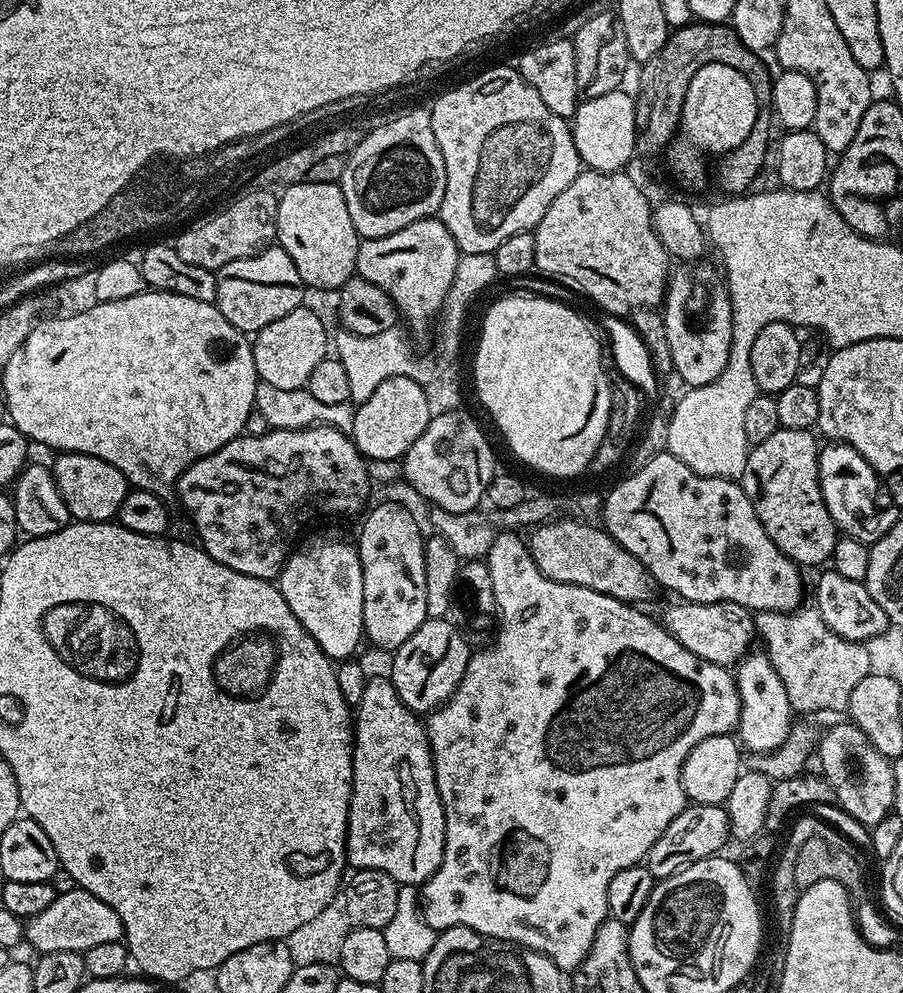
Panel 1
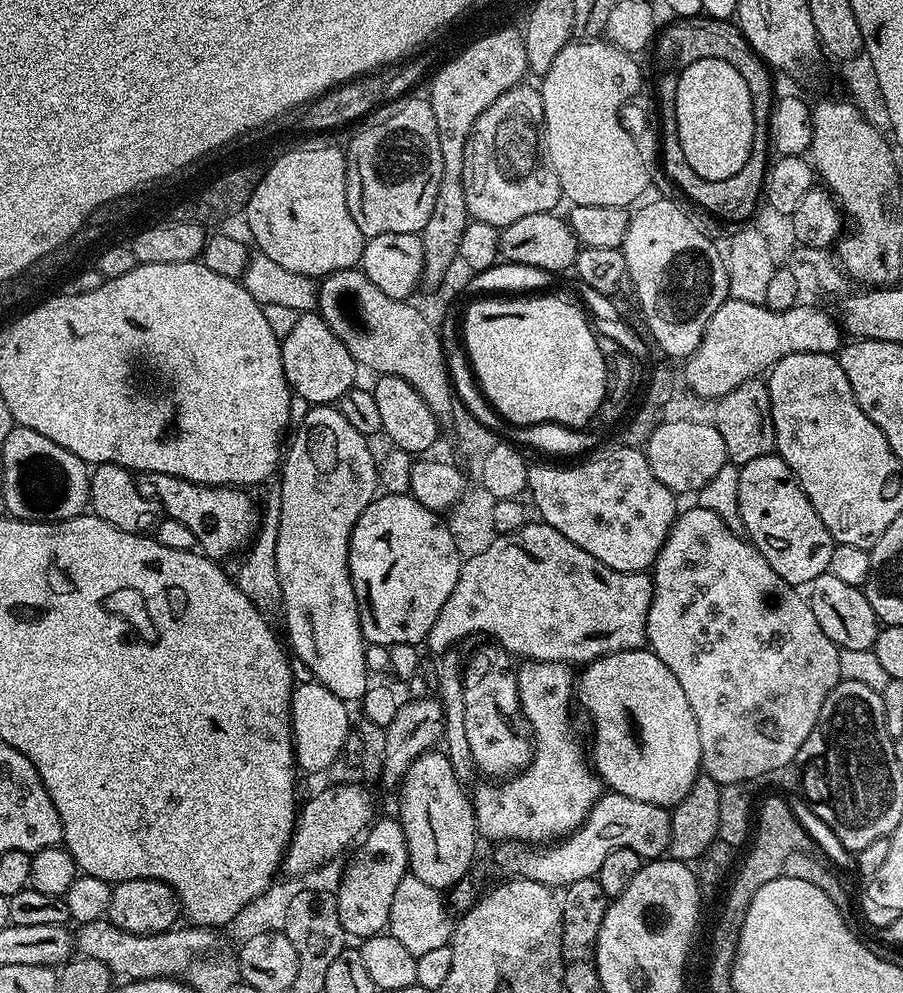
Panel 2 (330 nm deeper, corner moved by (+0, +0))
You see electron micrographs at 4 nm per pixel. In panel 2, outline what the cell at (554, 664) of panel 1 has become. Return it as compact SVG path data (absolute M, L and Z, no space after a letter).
M530 660L521 663L516 668L516 681L518 682L518 698L520 699L520 705L524 711L524 717L528 720L528 724L532 728L532 760L528 764L524 771L518 775L513 776L500 783L484 782L488 784L477 783L475 785L476 793L471 793L470 799L472 801L472 809L476 815L476 826L481 837L484 836L491 842L519 842L521 844L535 844L537 846L547 845L549 842L555 842L561 838L566 838L583 822L584 819L590 814L590 810L594 806L596 799L602 794L602 781L599 776L596 775L589 757L586 755L586 748L580 745L580 740L576 737L576 732L572 729L572 704L574 708L574 672L573 669L567 664L559 664L558 662L542 662L541 660Z

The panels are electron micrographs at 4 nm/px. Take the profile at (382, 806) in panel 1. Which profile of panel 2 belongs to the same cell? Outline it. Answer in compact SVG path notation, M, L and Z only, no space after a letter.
M440 750L426 751L417 757L399 784L398 819L405 832L408 866L411 875L426 882L426 886L448 890L469 875L468 867L476 856L478 829L472 801L464 788L458 774L454 774L454 766Z

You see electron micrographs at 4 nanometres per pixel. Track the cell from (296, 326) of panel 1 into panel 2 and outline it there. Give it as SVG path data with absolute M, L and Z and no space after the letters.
M315 311L295 317L292 329L283 333L280 342L282 368L286 382L293 393L301 396L311 406L318 404L335 405L357 383L358 365L355 358L346 350L346 346L326 326L326 322Z

